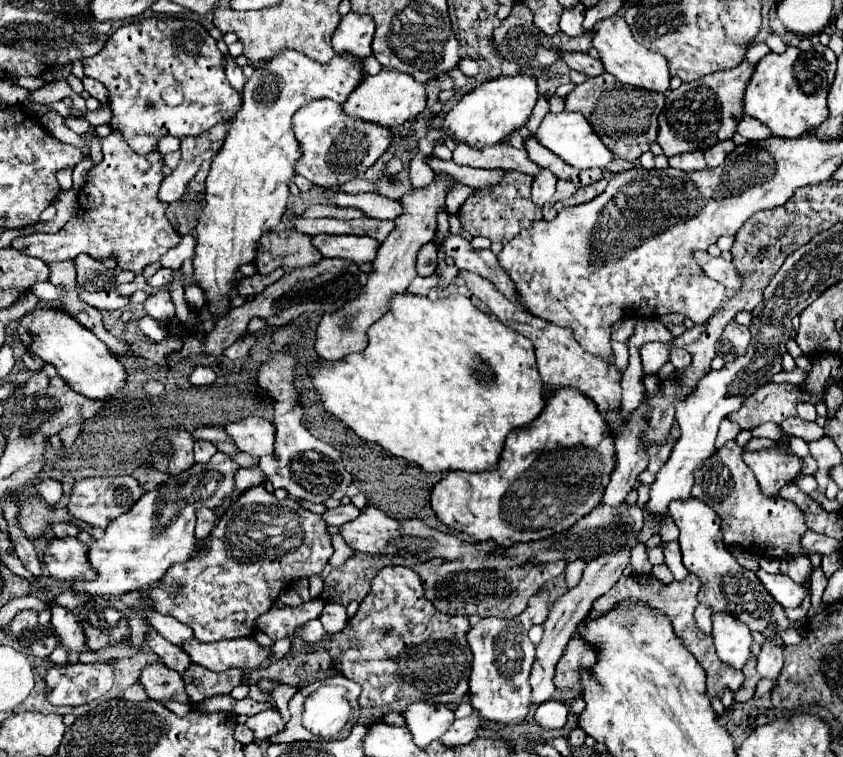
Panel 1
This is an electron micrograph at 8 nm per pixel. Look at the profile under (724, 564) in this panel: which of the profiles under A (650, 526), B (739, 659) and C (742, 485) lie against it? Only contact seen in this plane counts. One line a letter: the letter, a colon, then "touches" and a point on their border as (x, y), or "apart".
A: touches (675, 526)
B: touches (735, 618)
C: touches (715, 514)

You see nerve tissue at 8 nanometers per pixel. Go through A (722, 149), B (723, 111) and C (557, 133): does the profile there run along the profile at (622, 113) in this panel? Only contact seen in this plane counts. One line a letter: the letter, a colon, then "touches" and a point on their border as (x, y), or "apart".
A: apart
B: touches (658, 120)
C: touches (593, 130)

